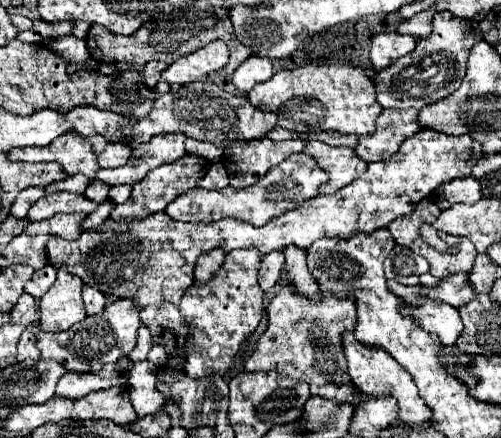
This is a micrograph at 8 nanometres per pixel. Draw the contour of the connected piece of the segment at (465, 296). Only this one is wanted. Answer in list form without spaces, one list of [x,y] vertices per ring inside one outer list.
[[[463,272],[439,280],[439,286],[435,286],[435,288],[425,288],[425,294],[433,296],[441,302],[447,302],[455,308],[463,306],[465,302],[471,302],[477,296],[475,290],[467,282],[467,274],[463,274]]]

